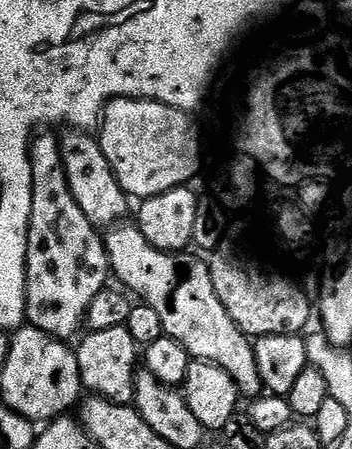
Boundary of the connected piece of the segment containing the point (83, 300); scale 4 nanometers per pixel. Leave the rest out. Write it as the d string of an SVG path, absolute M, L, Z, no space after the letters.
M32 146L29 166L31 216L27 229L26 322L46 335L67 341L78 327L84 326L93 297L108 286L107 249L95 224L85 217L67 188L58 146Z

